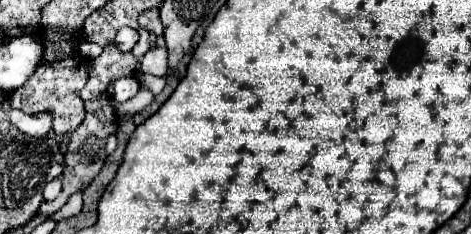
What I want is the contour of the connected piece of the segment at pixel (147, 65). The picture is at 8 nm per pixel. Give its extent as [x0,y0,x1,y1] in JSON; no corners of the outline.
[141,49,167,75]

